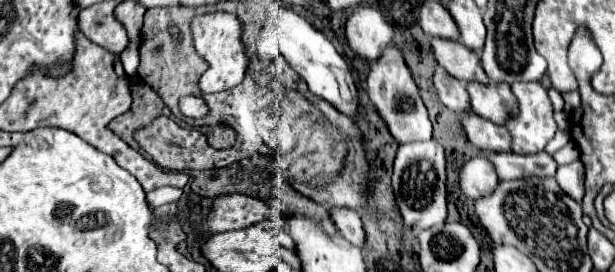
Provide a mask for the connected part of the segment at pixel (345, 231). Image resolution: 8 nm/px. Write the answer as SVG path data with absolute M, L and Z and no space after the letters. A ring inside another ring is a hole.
M331 209L331 219L335 221L335 227L347 239L351 245L365 245L365 229L361 215L353 209Z

